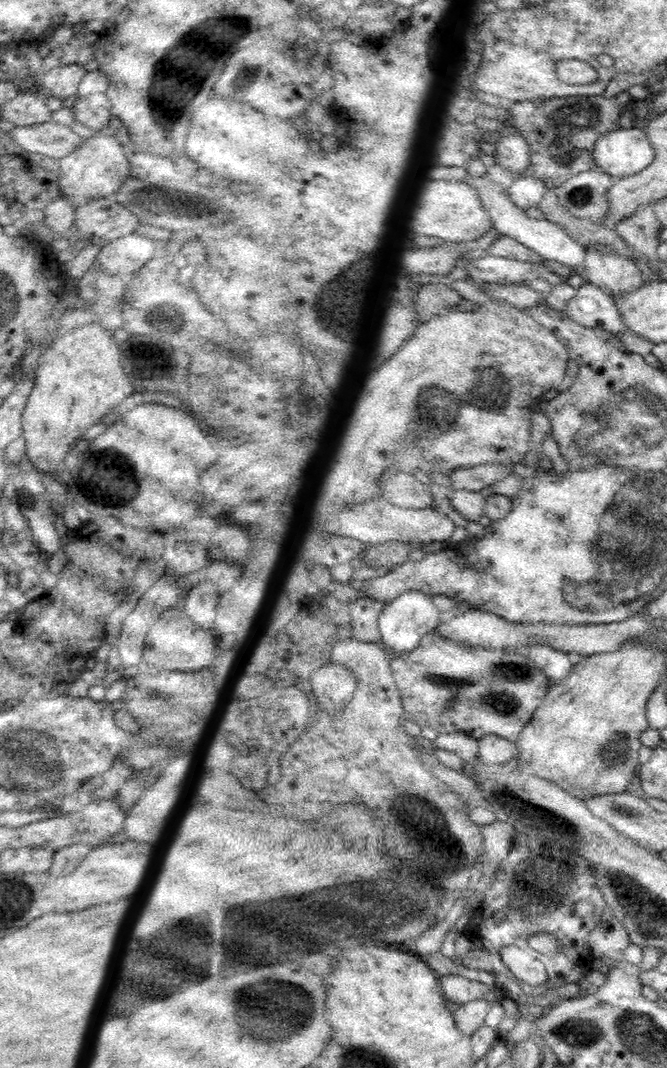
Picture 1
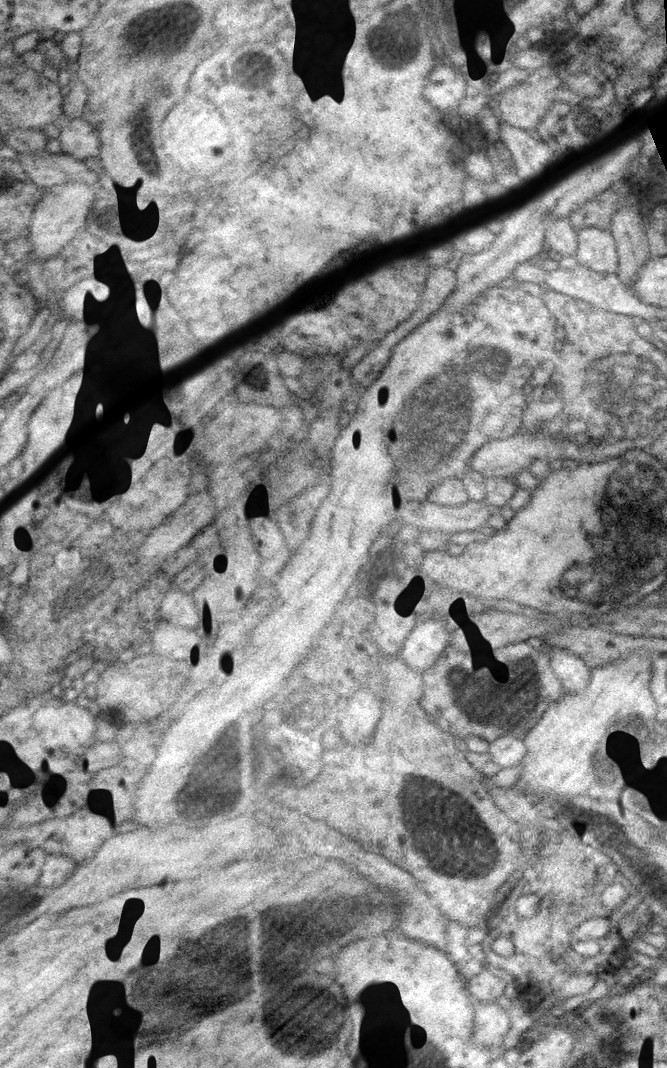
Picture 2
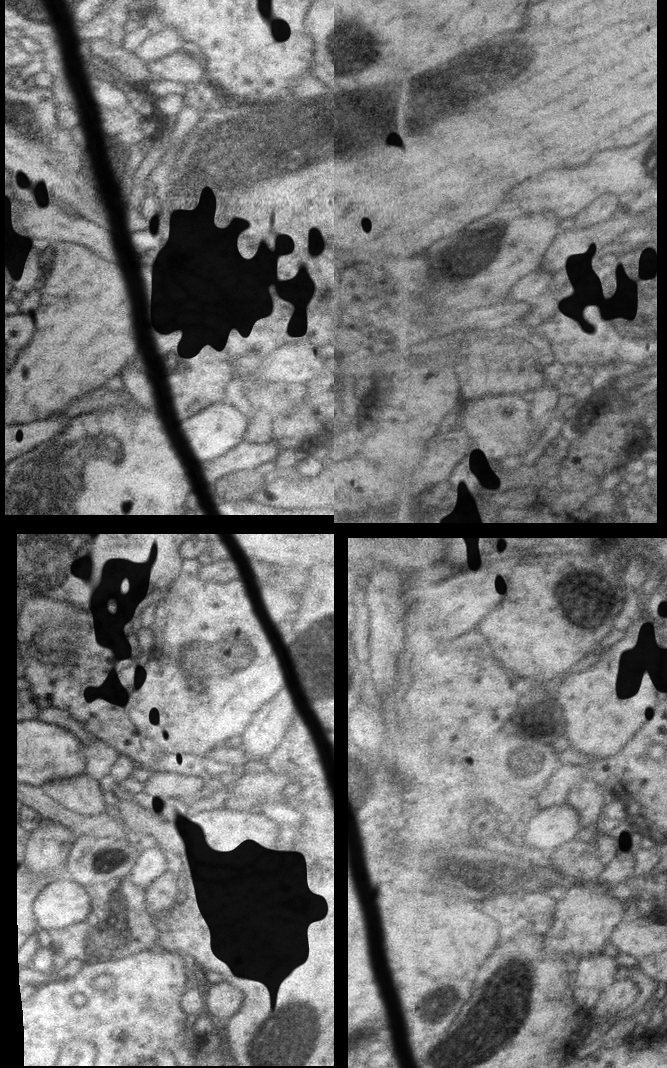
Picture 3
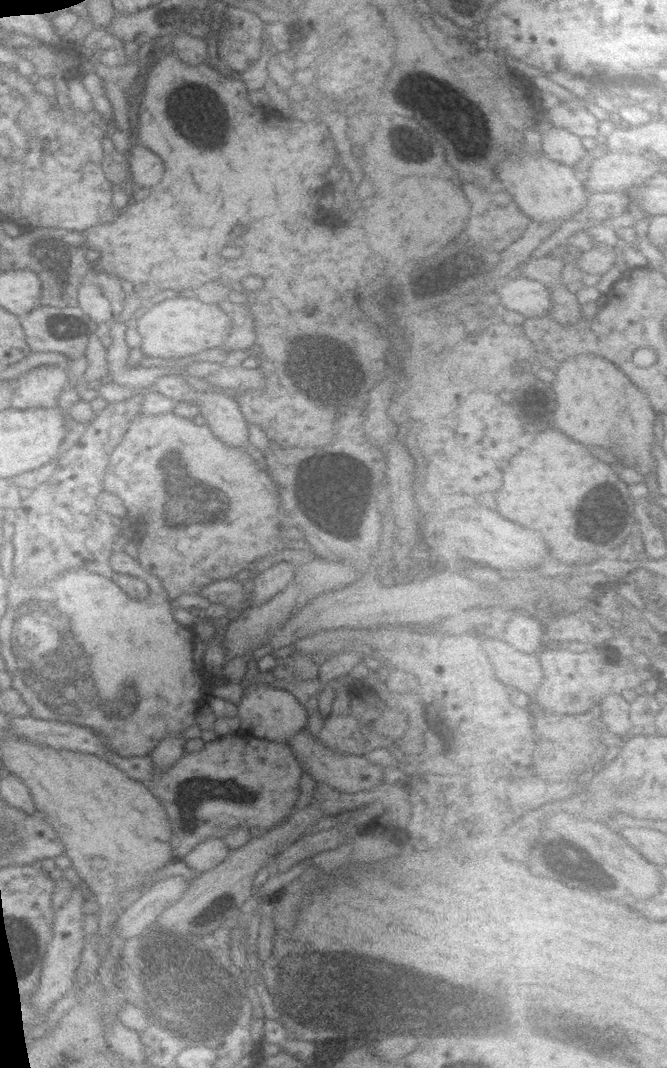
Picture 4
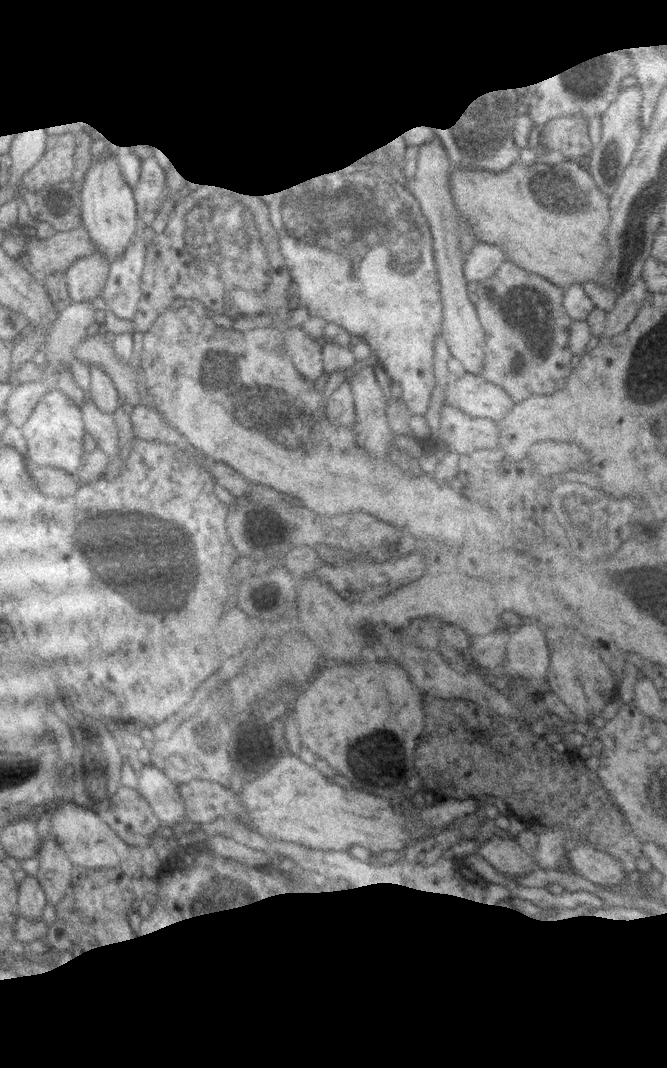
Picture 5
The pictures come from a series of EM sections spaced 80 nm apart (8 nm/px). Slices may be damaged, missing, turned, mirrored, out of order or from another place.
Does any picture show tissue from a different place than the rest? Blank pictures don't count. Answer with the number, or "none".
none

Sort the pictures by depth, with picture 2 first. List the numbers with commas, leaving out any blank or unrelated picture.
2, 5, 1, 3, 4

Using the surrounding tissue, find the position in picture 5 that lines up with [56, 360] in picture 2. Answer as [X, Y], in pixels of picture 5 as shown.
[241, 828]

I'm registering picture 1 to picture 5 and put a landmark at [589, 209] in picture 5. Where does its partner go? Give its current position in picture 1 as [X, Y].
[582, 784]

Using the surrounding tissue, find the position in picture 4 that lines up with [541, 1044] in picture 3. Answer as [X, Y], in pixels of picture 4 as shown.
[497, 88]

